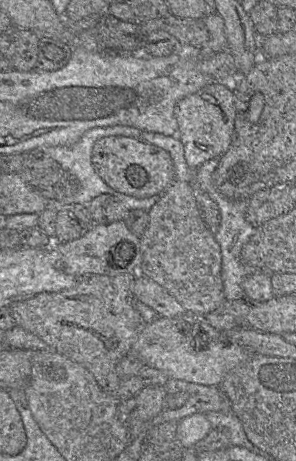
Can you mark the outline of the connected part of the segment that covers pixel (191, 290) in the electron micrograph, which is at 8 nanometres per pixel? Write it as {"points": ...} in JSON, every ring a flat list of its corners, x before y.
{"points":[[176,179,160,195,148,214,149,223,141,236,139,274,164,287,187,311,195,314,208,314,222,307,226,298,221,275,221,248,215,239,215,234,208,228,201,216,193,186,190,183]]}

